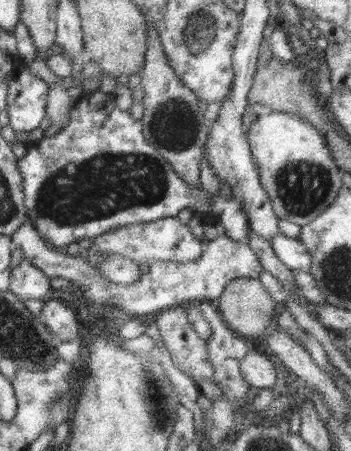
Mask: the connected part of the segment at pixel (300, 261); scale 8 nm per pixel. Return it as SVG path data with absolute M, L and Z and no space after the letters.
M281 232L271 241L273 253L288 268L309 272L312 256L298 239L288 237Z

